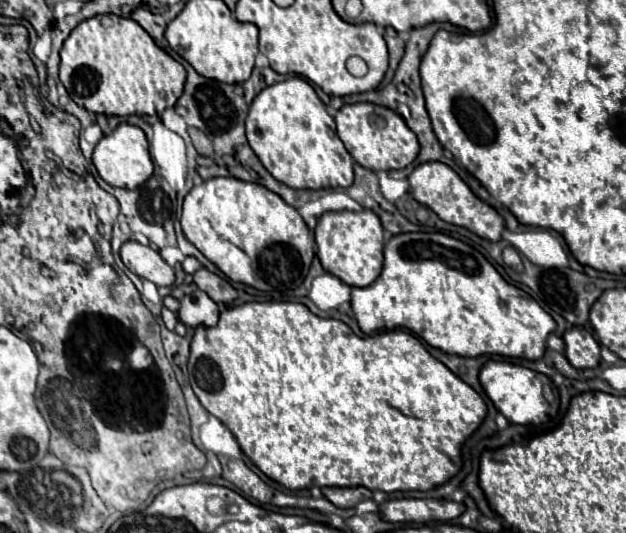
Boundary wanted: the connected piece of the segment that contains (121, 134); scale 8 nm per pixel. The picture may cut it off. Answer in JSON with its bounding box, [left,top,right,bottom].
[92,123,154,189]

